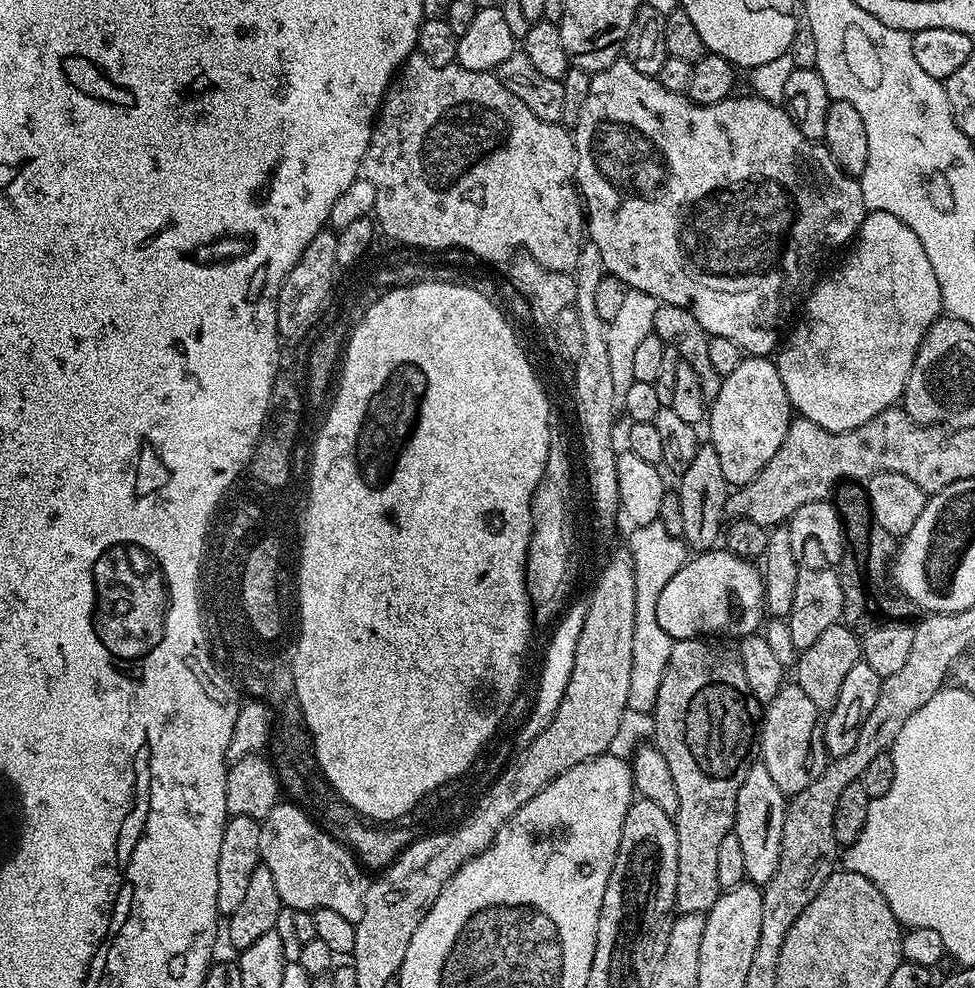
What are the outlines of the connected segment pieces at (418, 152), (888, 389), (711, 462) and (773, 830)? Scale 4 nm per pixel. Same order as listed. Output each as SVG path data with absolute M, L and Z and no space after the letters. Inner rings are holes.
M419 50L413 51L400 65L398 75L384 94L384 103L374 121L372 137L364 155L362 172L367 180L374 182L376 211L380 213L378 222L382 230L388 229L393 236L399 236L402 240L431 245L434 249L439 245L445 245L450 250L465 248L465 253L482 258L498 258L501 262L519 251L528 252L542 266L559 272L572 272L575 269L580 248L586 243L586 212L576 186L576 141L573 133L563 123L542 122L542 118L536 117L526 107L526 102L520 101L510 94L510 90L506 90L506 86L502 86L495 72L466 70L458 63L434 66Z
M868 212L864 217L862 226L855 234L851 248L852 253L828 277L825 275L808 293L802 304L802 315L799 317L799 320L801 319L800 325L798 325L799 320L795 325L795 328L797 327L796 333L792 337L789 335L783 341L782 347L774 360L778 374L782 378L782 386L786 386L788 401L791 402L793 409L803 419L814 422L833 434L849 432L866 422L870 422L870 418L874 418L882 410L893 407L903 397L906 378L910 374L910 366L914 366L914 358L916 357L920 340L924 333L928 331L928 327L935 320L940 319L942 315L938 278L934 278L934 266L930 266L930 258L926 258L926 250L922 250L922 242L918 242L918 234L914 234L914 230L910 230L910 226L906 226L906 222L902 222L894 214Z
M701 443L698 454L694 454L681 476L684 477L680 480L678 493L682 502L682 539L696 554L715 549L726 524L724 507L728 501L730 485L726 482L726 474L722 474L722 461L712 443Z
M762 762L753 764L750 774L746 774L742 787L738 789L734 831L742 846L742 854L746 857L746 877L757 886L768 884L770 878L774 878L774 870L778 870L778 858L782 854L782 826L786 822L787 809L785 794L782 790L778 790L774 778L770 778L770 770L766 770L766 766Z

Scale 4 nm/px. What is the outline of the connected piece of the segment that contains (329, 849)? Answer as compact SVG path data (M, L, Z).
M277 802L274 810L270 810L270 814L266 814L266 818L260 821L260 858L270 874L274 874L281 905L297 912L313 913L317 908L334 910L337 914L342 914L342 918L357 924L364 913L364 895L369 886L369 881L364 880L365 869L345 845L328 836L304 813L303 808L292 802L284 803Z

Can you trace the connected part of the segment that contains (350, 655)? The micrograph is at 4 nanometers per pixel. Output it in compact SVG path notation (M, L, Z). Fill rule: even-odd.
M437 282L437 283L436 283L436 284L431 284L431 285L428 285L428 286L427 286L427 287L416 287L416 288L412 288L412 289L409 289L409 291L405 291L405 292L397 292L397 293L396 293L396 295L393 295L393 297L391 297L391 296L388 296L388 300L387 300L387 302L386 302L386 303L385 303L385 304L377 304L377 305L376 305L376 307L374 307L374 309L371 309L371 310L370 310L370 315L369 315L369 316L368 316L368 317L367 317L367 319L366 319L366 321L364 321L364 325L363 325L363 327L361 327L361 328L359 328L359 332L356 332L356 336L355 336L355 339L354 339L354 340L352 340L352 348L351 348L351 354L350 354L350 361L349 361L349 362L348 362L348 363L347 363L347 375L344 375L344 384L343 384L343 391L341 391L341 392L339 392L339 394L338 394L338 398L336 398L336 399L334 399L334 400L332 400L332 401L331 401L331 403L330 403L330 407L329 407L329 408L328 408L328 409L327 409L327 412L326 412L326 415L325 415L325 417L324 417L324 428L325 428L325 429L326 429L326 433L327 433L327 432L328 432L328 436L324 436L324 437L322 437L322 438L321 438L321 440L320 440L320 444L316 444L316 445L314 445L314 446L313 446L313 448L312 448L312 468L311 468L311 464L310 464L310 471L309 471L309 472L308 472L308 473L307 473L307 476L306 476L306 484L307 484L307 487L308 487L308 488L309 488L309 489L310 489L310 492L311 492L311 488L312 488L312 493L310 493L310 495L309 495L309 496L308 496L308 497L307 497L307 499L308 499L308 501L309 501L309 502L310 502L310 511L309 511L309 512L308 512L308 544L307 544L307 546L306 546L306 547L305 547L305 548L303 548L303 549L302 549L302 576L303 576L303 572L304 572L304 578L302 578L302 577L301 577L301 578L300 578L300 579L299 579L299 582L298 582L298 593L299 593L299 601L298 601L298 635L297 635L297 636L296 636L296 637L295 637L295 643L294 643L294 651L293 651L293 652L292 652L292 653L291 653L291 655L292 655L292 668L293 668L293 674L294 674L294 686L295 686L295 687L296 687L296 694L297 694L297 700L298 700L298 702L299 702L299 703L300 703L300 706L301 706L301 713L302 713L302 714L303 714L303 715L304 715L304 721L305 721L305 722L306 722L306 726L307 726L307 727L308 727L308 733L310 733L310 735L311 735L311 736L312 736L312 745L313 745L313 746L314 746L314 750L315 750L315 751L316 751L316 757L317 757L317 758L318 758L318 762L319 762L319 763L320 763L320 769L322 769L322 771L324 771L324 777L325 777L325 778L327 778L327 779L328 779L328 780L329 780L329 782L335 782L335 784L336 784L336 788L340 788L340 792L344 792L344 796L348 796L348 800L352 800L352 804L356 804L356 808L364 808L364 812L372 812L372 816L396 816L396 812L404 812L404 808L408 808L408 804L412 804L412 800L416 800L416 796L420 796L420 792L428 792L428 788L432 788L432 784L440 784L440 780L448 780L448 776L456 776L456 772L460 772L460 768L464 768L464 764L468 764L468 760L478 760L478 757L479 757L479 756L480 756L480 755L481 755L481 753L480 753L480 751L482 751L482 750L483 750L483 748L484 748L484 747L489 747L489 744L490 744L490 742L489 742L489 740L488 740L488 734L489 734L489 732L490 732L490 731L492 731L492 727L493 727L493 724L496 724L496 720L499 720L499 717L498 717L498 712L499 712L499 710L502 710L502 709L503 709L503 707L504 707L504 705L505 705L505 703L508 703L508 700L509 700L509 698L514 698L514 697L515 697L515 696L516 696L516 693L515 693L515 692L514 692L514 689L516 689L516 685L517 685L517 684L518 684L518 683L519 683L519 682L520 682L520 680L521 680L521 679L522 679L522 677L523 677L523 676L524 676L524 675L525 675L525 673L524 673L524 651L526 651L526 650L527 650L527 648L528 648L528 639L530 639L530 638L531 638L531 636L534 636L534 629L532 629L532 628L531 628L531 627L530 627L530 626L529 626L529 624L528 624L528 623L527 623L527 621L528 621L528 620L529 620L529 618L528 618L528 617L527 617L527 616L526 616L526 605L525 605L525 604L524 604L524 581L525 581L525 578L524 578L524 567L526 567L526 561L525 561L525 559L524 559L524 547L526 547L526 545L527 545L527 544L528 544L528 539L529 539L529 535L530 535L530 521L531 521L531 518L532 518L532 510L531 510L531 507L530 507L530 505L529 505L529 504L526 504L526 505L525 505L525 504L524 504L524 496L532 496L532 484L533 484L533 483L534 483L534 482L535 482L535 481L536 481L536 480L540 480L540 452L536 452L536 444L540 444L540 432L538 432L538 428L540 428L540 426L541 426L541 425L540 425L540 420L546 420L546 409L545 409L545 408L540 408L540 396L541 396L541 394L540 394L540 392L539 392L539 391L538 391L538 390L537 390L537 389L535 389L535 388L534 388L534 381L533 381L533 380L532 380L532 375L531 375L531 374L526 374L526 366L525 366L525 365L524 365L524 359L526 359L526 357L527 357L527 356L528 356L528 355L529 355L529 353L528 353L528 352L527 352L527 351L526 351L526 348L523 348L523 346L522 346L522 345L523 345L523 343L521 343L521 341L520 341L520 340L516 340L516 341L515 341L515 340L514 340L514 339L513 339L513 338L512 338L512 335L509 335L509 331L510 331L510 329L511 329L511 328L513 328L513 325L512 325L512 324L511 324L511 323L510 323L510 321L508 321L508 320L507 320L507 318L506 318L506 317L504 317L504 316L503 316L503 314L502 314L502 313L500 313L500 312L499 312L499 310L498 310L498 309L500 309L500 308L499 308L499 307L497 307L497 305L496 305L496 304L495 304L495 303L492 303L492 302L490 302L490 301L487 301L487 300L485 300L485 299L481 299L481 297L480 297L480 296L478 296L478 295L477 295L477 292L475 292L475 291L467 291L467 290L465 290L465 289L463 289L463 288L460 288L460 287L458 287L458 288L454 288L454 287L453 287L453 288L450 288L450 289L446 289L446 287L445 287L445 285L443 285L443 284L439 284L439 282Z

